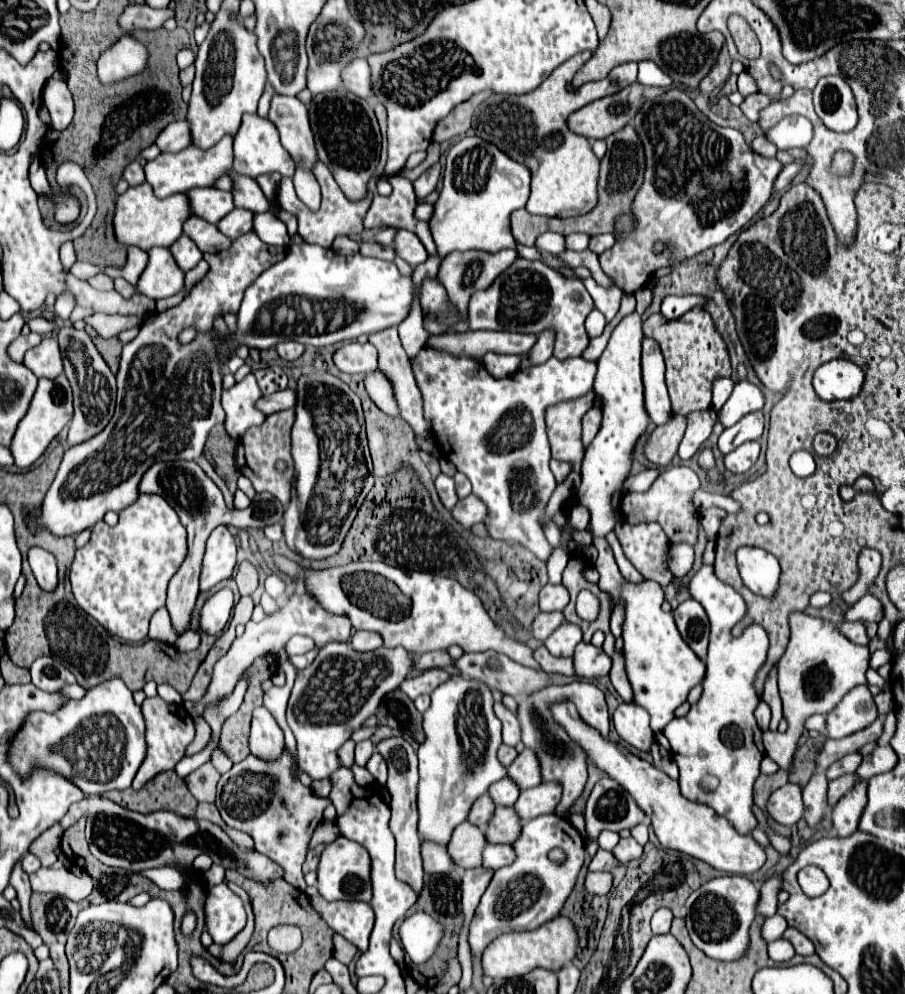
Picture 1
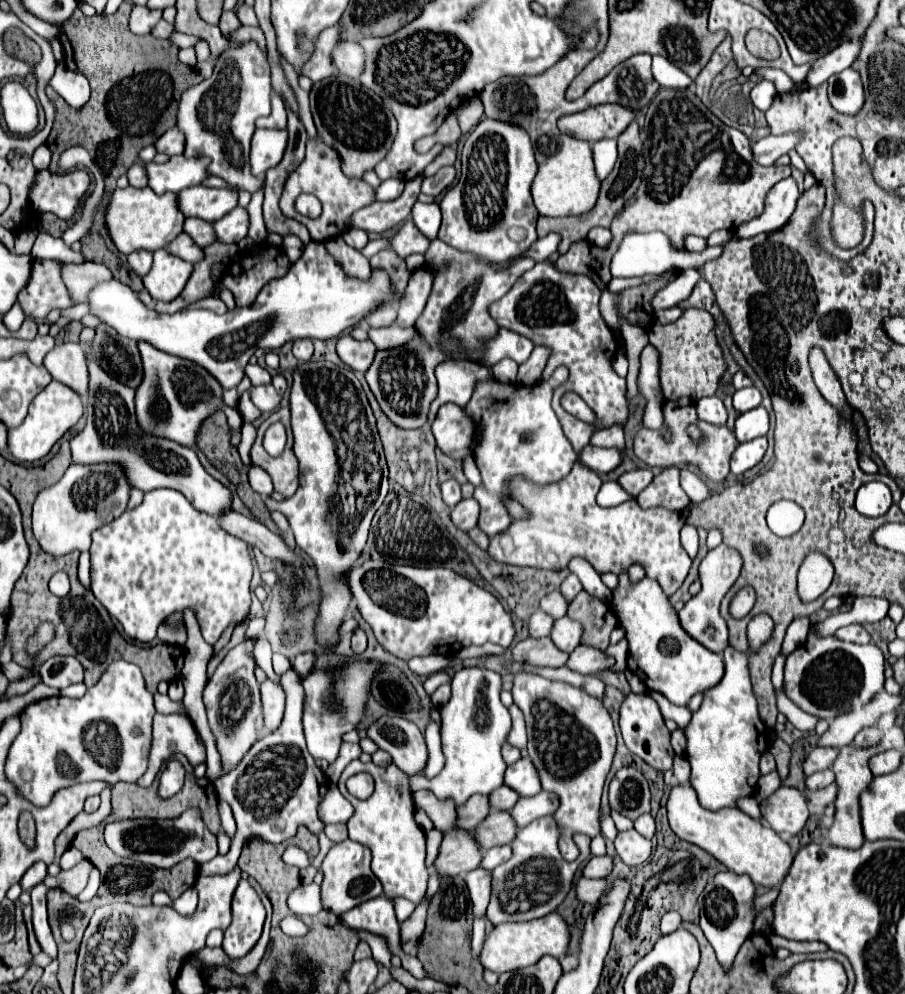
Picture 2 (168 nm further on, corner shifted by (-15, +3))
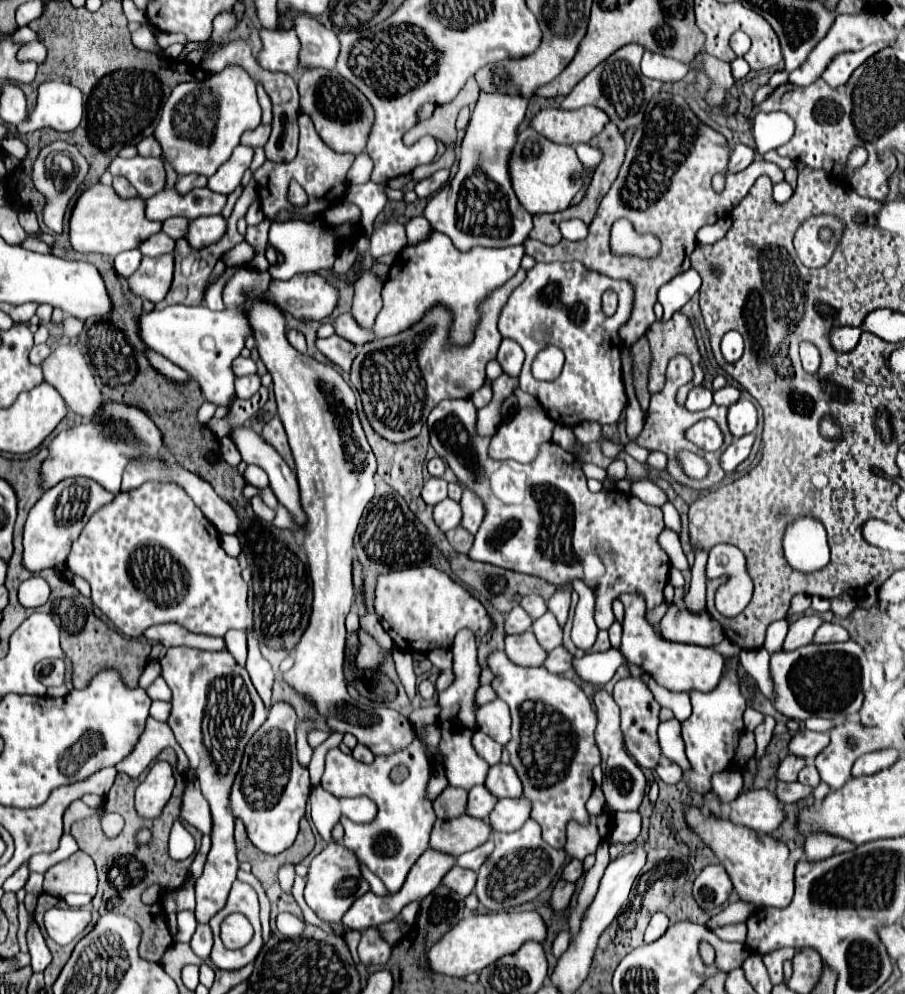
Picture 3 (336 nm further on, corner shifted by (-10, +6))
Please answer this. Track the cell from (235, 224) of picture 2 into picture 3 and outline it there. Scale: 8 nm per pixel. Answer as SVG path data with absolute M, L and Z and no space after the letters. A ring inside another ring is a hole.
M197 217L189 221L185 239L193 249L201 249L205 245L219 241L219 237L223 235L223 229L227 229L227 223L223 217Z

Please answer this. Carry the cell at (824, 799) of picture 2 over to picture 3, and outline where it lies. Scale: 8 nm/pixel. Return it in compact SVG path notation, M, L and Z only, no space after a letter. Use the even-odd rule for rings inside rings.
M795 781L795 783L777 783L777 787L775 787L775 797L781 803L797 803L797 801L805 799L807 795L811 795L811 789L807 785L799 785L799 781Z

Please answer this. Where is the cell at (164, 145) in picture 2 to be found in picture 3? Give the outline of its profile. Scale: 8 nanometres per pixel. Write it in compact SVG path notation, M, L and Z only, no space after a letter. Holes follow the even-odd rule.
M147 137L137 145L137 151L141 157L161 157L161 149L159 143L155 141L155 137Z

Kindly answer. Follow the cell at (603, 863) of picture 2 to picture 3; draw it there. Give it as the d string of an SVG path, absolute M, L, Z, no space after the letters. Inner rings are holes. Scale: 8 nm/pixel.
M571 859L571 861L569 861L565 867L563 867L561 877L563 877L565 881L569 881L569 883L575 883L575 881L581 877L581 861Z

